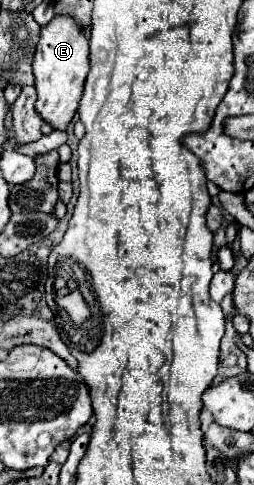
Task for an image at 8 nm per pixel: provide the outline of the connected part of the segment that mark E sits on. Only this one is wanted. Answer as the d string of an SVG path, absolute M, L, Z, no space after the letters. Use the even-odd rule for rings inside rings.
M53 17L45 27L41 27L41 39L33 59L35 89L39 95L35 101L35 111L55 131L67 131L83 95L83 85L89 71L89 39L81 33L81 29L77 29L77 23L71 17Z

